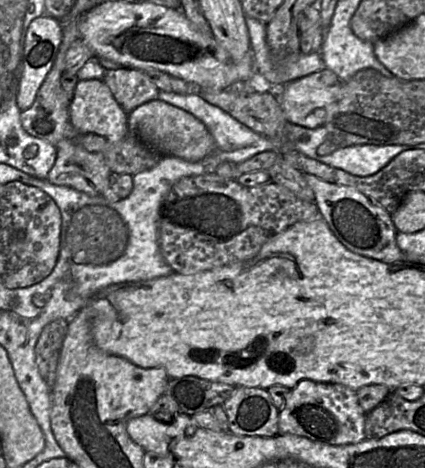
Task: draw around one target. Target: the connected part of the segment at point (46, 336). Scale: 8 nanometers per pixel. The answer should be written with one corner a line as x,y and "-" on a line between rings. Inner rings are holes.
57,319
44,327
35,346
35,358
40,366
39,372
47,384
53,389
63,341
67,334
68,322

